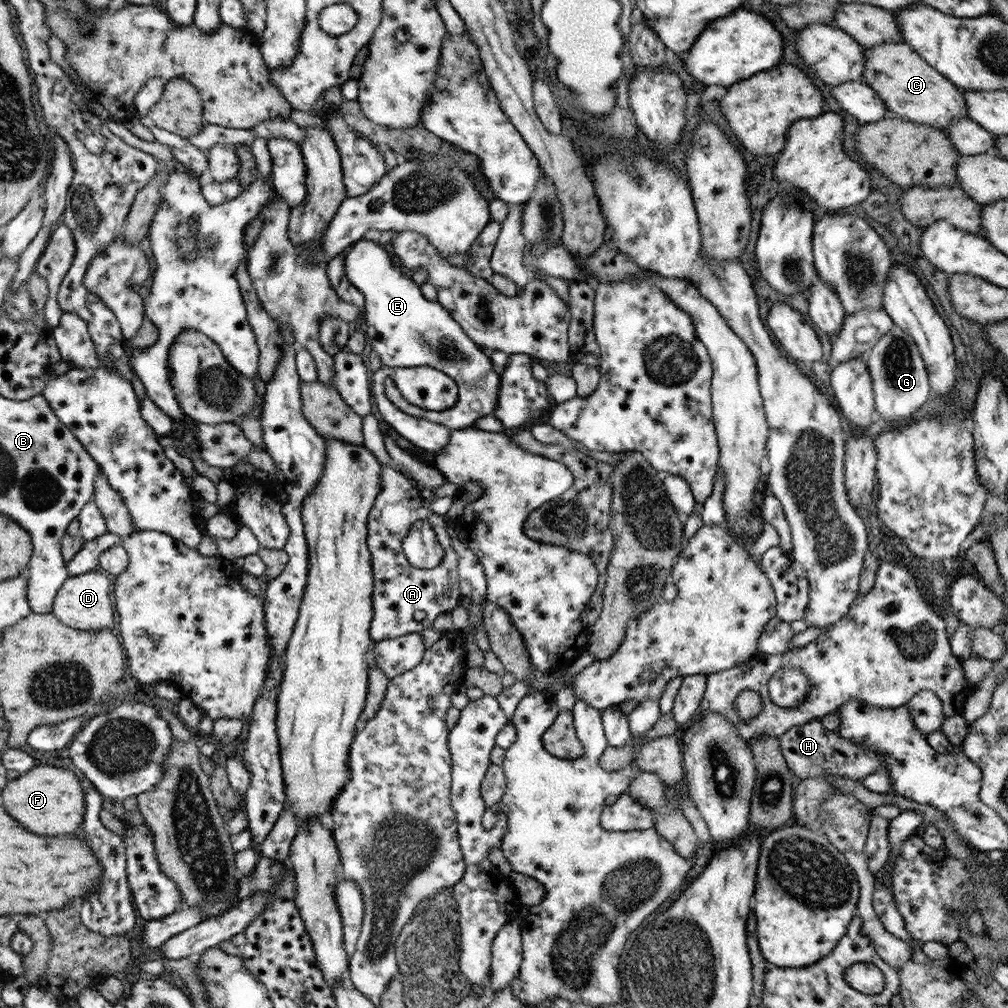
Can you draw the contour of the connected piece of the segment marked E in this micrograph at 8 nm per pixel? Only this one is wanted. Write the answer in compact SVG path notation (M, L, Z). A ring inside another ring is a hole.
M364 237L349 247L345 256L344 272L359 288L365 298L362 327L372 340L372 348L380 356L381 363L390 368L431 366L447 374L459 388L459 399L453 407L438 412L425 412L410 404L388 378L385 390L388 397L406 414L450 427L451 430L474 427L479 418L495 414L499 399L501 376L494 368L487 352L465 333L465 329L451 311L438 301L426 300L422 291L410 278L394 268L388 260L388 252L375 241Z

